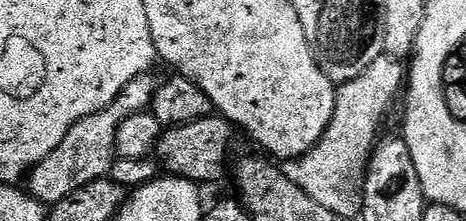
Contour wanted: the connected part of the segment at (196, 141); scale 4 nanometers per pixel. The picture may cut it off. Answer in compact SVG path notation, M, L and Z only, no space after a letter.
M210 115L166 128L157 141L155 161L170 177L182 177L198 183L217 181L225 173L229 148L233 145L233 133L235 126L220 115Z

